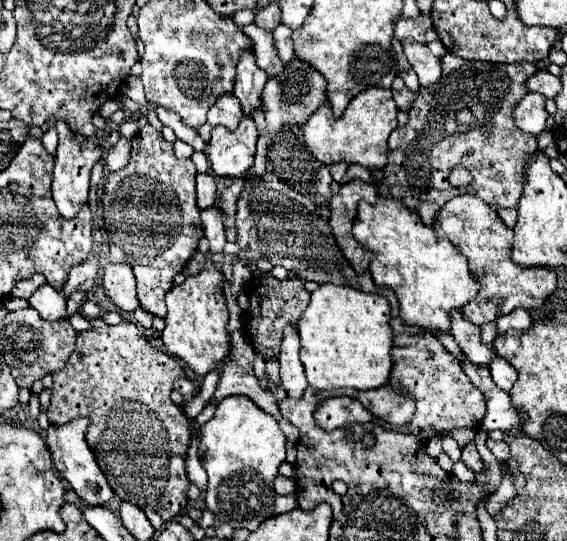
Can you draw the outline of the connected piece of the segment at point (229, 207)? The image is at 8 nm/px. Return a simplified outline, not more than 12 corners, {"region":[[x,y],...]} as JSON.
{"region":[[240,178],[220,192],[218,208],[226,214],[226,240],[236,240],[236,200]]}

